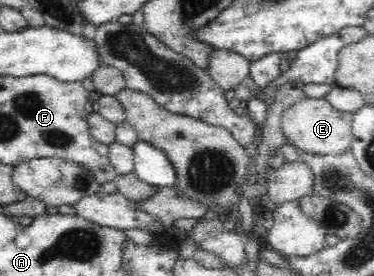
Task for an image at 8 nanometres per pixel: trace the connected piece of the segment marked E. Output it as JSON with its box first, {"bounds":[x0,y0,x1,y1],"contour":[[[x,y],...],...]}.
{"bounds":[281,98,353,156],"contour":[[[306,98],[288,106],[281,119],[281,131],[290,145],[308,153],[337,156],[349,149],[352,139],[353,114],[334,109],[326,99]]]}

